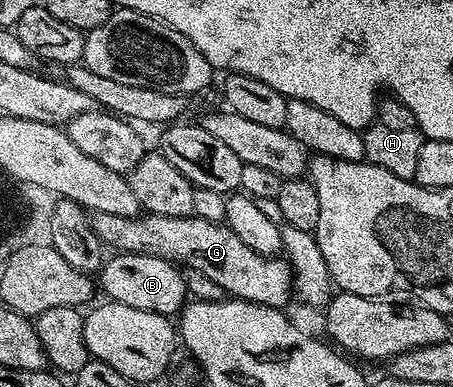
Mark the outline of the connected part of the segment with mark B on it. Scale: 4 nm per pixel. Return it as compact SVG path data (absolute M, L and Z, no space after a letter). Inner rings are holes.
M124 252L114 254L103 263L100 269L100 277L102 276L102 284L100 280L100 288L107 292L109 299L115 304L123 304L124 306L132 306L132 310L148 310L152 314L160 314L161 316L177 317L181 313L184 305L188 300L188 293L184 278L181 277L182 269L172 260L165 260L159 256L149 256L148 254L132 254Z

